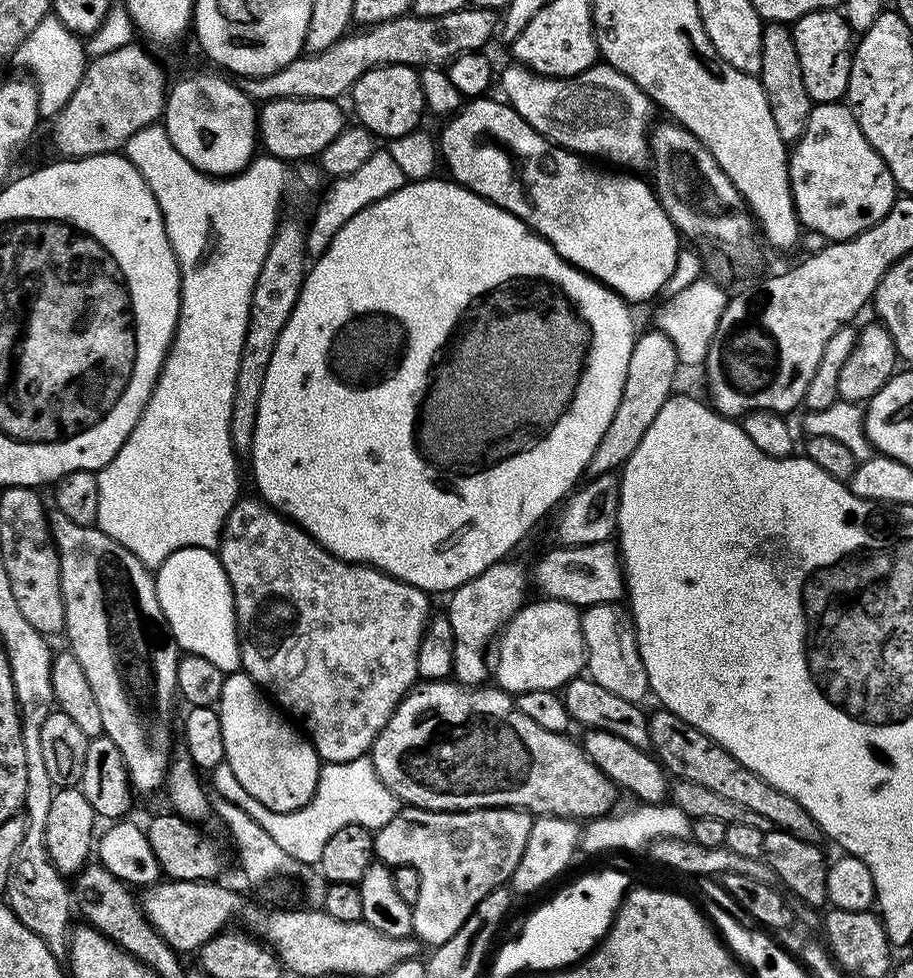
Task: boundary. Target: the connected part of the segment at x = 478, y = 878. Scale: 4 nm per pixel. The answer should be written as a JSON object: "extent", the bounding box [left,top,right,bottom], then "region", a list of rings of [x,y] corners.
{"extent":[375,806,533,946],"region":[[[404,806],[397,810],[394,818],[390,818],[390,822],[386,822],[386,826],[375,829],[375,859],[379,863],[387,864],[392,868],[406,866],[407,864],[414,866],[422,878],[422,891],[418,894],[418,902],[412,905],[412,931],[417,941],[423,942],[425,940],[428,946],[435,946],[446,942],[455,934],[456,929],[462,926],[462,922],[470,916],[474,910],[474,906],[478,906],[478,902],[482,902],[482,898],[486,898],[486,894],[490,894],[490,890],[507,885],[511,881],[515,867],[518,866],[519,859],[522,858],[522,852],[526,847],[526,840],[530,835],[533,819],[533,813],[525,812],[523,808],[472,808],[469,812],[435,812],[434,810],[426,810],[425,808]]]}

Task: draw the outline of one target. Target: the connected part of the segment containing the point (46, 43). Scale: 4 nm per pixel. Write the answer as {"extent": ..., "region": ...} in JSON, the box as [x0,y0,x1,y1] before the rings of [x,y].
{"extent":[14,14,86,117],"region":[[[49,14],[30,31],[29,36],[16,49],[14,60],[29,72],[25,73],[36,85],[41,117],[55,117],[56,113],[62,110],[62,106],[70,102],[70,94],[78,90],[78,82],[82,82],[82,74],[86,67],[84,44],[85,41],[70,31],[56,15]]]}

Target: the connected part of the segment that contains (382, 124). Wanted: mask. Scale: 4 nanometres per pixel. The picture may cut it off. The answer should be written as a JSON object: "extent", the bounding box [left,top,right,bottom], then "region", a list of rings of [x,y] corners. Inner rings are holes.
{"extent":[350,64,426,142],"region":[[[387,64],[366,70],[366,74],[354,82],[350,99],[358,124],[376,138],[385,136],[384,140],[388,142],[419,129],[422,124],[420,119],[426,116],[420,72],[410,66]]]}

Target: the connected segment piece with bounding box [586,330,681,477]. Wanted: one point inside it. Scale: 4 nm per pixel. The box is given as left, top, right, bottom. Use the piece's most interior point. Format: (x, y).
(651, 374)

